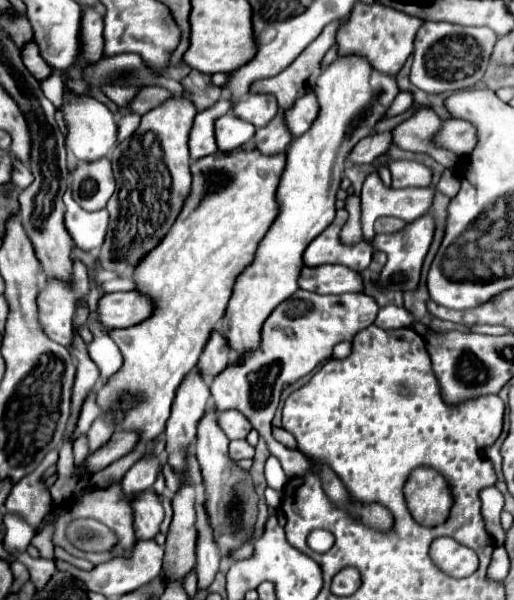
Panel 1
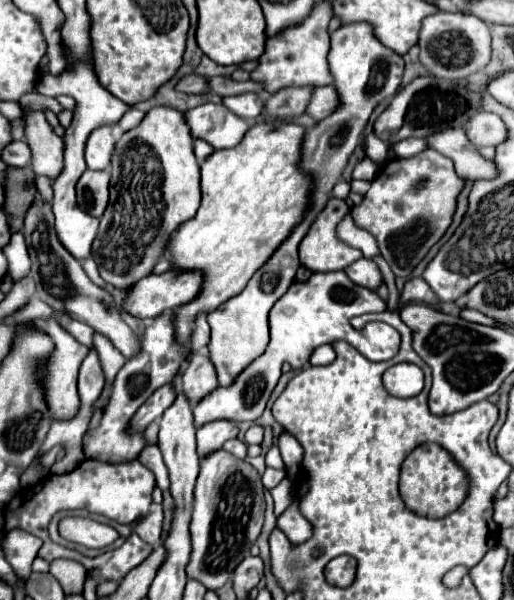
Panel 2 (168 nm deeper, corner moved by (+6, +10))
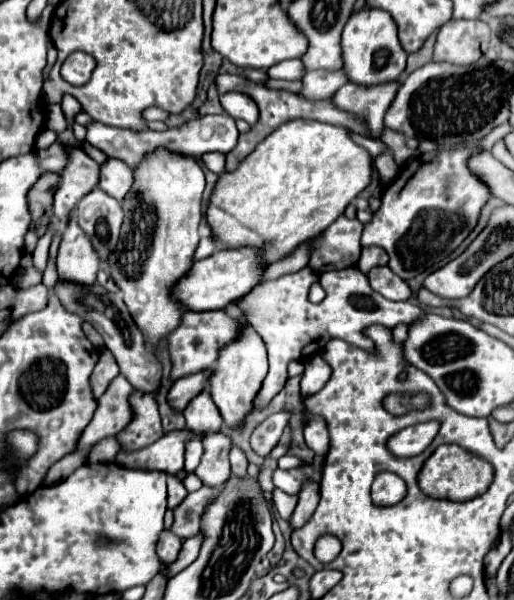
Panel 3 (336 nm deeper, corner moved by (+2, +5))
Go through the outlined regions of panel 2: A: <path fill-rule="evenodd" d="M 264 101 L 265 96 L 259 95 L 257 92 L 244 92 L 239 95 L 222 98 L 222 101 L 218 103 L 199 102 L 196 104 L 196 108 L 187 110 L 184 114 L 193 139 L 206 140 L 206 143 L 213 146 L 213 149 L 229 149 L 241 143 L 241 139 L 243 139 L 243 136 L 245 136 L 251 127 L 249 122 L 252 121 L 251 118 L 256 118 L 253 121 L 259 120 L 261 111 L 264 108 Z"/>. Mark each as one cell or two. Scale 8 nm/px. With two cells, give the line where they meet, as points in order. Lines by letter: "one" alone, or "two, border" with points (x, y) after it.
A: two, border (220, 102), (235, 114), (249, 120)

